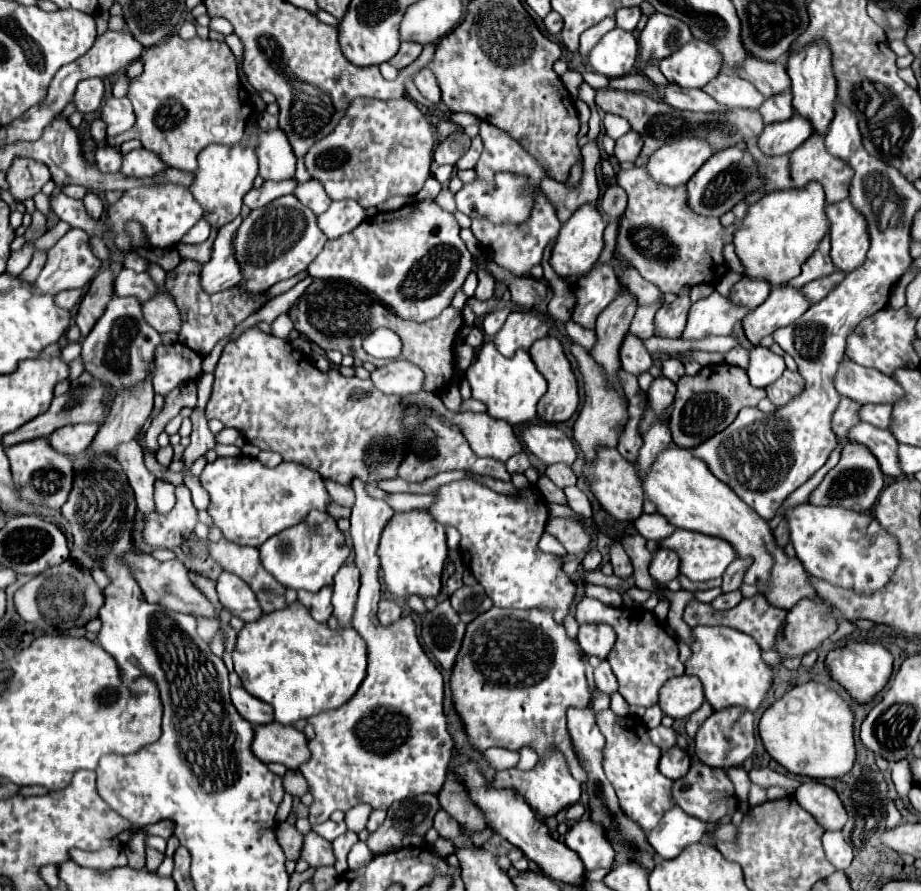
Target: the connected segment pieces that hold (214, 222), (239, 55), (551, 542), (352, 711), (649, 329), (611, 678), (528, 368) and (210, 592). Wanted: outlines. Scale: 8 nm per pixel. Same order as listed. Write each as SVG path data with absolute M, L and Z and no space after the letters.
M259 127L251 129L251 143L247 149L239 145L209 145L197 157L197 169L193 171L193 183L189 191L193 193L195 201L203 207L203 219L213 227L221 229L225 223L233 221L241 213L243 197L253 187L253 179L257 177L257 157L255 157L255 141L257 141Z
M234 33L225 37L225 42L232 50L237 62L239 63L243 59L243 45L237 35Z
M545 533L543 537L541 537L541 541L539 541L539 547L545 551L545 553L557 553L557 555L565 555L565 549L561 547L561 543L553 537L553 535L549 535L549 533Z
M361 483L351 487L357 499L349 517L349 533L355 563L361 571L361 589L351 625L367 641L369 665L367 677L353 699L309 719L317 735L309 741L311 759L301 765L301 773L315 797L309 809L311 825L327 821L337 809L349 811L359 803L387 811L391 803L409 795L437 795L445 783L453 749L443 715L443 677L421 649L413 619L402 616L391 625L381 625L377 619L381 593L377 541L395 511L385 501L369 497Z
M653 305L653 307L639 307L637 313L635 313L635 319L629 327L631 333L635 333L637 337L641 339L649 339L655 335L655 323L653 323L653 317L657 313L659 305Z
M601 661L599 667L595 669L595 685L601 691L605 691L607 695L611 695L611 693L617 691L617 679L615 679L615 675L613 675L613 671L611 671L611 667L609 667L607 661Z
M487 341L479 349L475 361L465 371L465 377L471 385L471 397L487 407L487 415L495 419L505 419L511 425L523 425L535 419L537 401L547 391L547 381L537 371L527 351L517 351L513 357L503 357L491 341Z
M191 573L191 577L193 577L193 583L209 597L209 601L211 603L215 603L215 607L217 607L217 611L221 611L221 605L217 605L217 593L215 593L215 583L211 581L211 579L207 579L207 577L203 577L203 575L199 575L199 573Z

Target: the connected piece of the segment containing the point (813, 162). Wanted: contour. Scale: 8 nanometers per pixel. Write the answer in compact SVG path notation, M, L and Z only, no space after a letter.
M813 133L801 147L789 155L789 169L793 187L805 187L811 181L817 181L825 189L827 203L839 203L847 199L849 179L853 177L851 167L833 159L825 151L825 137Z

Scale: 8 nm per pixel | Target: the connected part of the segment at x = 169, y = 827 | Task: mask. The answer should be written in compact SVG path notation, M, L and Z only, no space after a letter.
M159 821L159 823L147 825L145 827L145 833L147 835L159 835L163 839L169 839L173 835L173 821Z

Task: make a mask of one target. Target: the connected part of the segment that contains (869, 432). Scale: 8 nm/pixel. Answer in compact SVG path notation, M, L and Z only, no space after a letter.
M859 423L851 429L849 441L857 441L861 445L865 445L879 461L881 465L881 471L887 475L887 477L903 477L903 471L901 471L901 465L899 465L899 455L897 455L897 439L893 437L891 431L887 429L877 429L869 423Z

